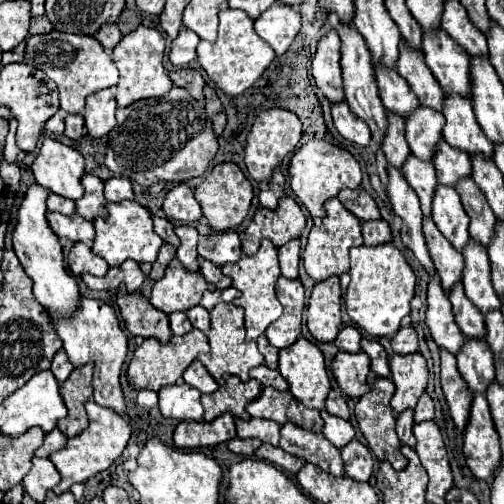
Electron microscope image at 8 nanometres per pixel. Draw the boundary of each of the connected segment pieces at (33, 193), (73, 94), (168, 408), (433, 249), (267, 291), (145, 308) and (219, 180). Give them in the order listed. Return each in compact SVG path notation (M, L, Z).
M32 183L26 189L24 199L18 207L18 223L16 223L16 229L12 233L12 245L14 245L14 253L18 255L26 275L34 281L36 301L42 303L48 313L70 315L70 311L76 311L76 303L80 301L80 293L78 293L76 279L72 275L68 275L64 269L62 247L58 243L56 233L48 227L48 221L46 221L48 193L50 191L38 183Z
M50 31L46 35L30 35L26 41L24 63L32 63L36 69L44 71L60 91L60 107L66 113L82 113L84 101L90 93L96 93L118 83L118 69L104 47L90 35L70 35Z
M176 383L160 389L158 407L164 417L172 417L178 421L200 421L204 413L200 391L188 383Z
M424 217L422 221L422 233L430 251L430 257L434 261L436 273L442 279L442 287L448 293L450 287L462 277L462 269L464 269L464 259L462 253L458 253L448 239L434 227L432 217Z
M262 239L260 249L256 251L256 255L248 257L244 255L240 261L236 263L228 263L222 267L222 273L226 277L232 279L232 287L236 287L240 291L240 297L234 299L234 305L244 307L246 311L246 337L248 339L258 339L266 327L278 319L282 315L282 305L274 295L274 283L280 277L280 267L278 267L278 249L272 245L272 241Z
M120 287L116 303L120 307L124 325L132 335L156 337L160 343L166 343L170 339L172 331L170 331L168 315L152 307L150 301L140 291L128 293L124 291L124 287Z
M220 163L194 189L194 197L200 203L202 213L208 219L210 227L214 231L226 231L226 229L232 229L232 227L236 227L236 225L240 225L244 221L244 217L248 215L254 193L252 193L250 181L244 177L242 169L236 163Z

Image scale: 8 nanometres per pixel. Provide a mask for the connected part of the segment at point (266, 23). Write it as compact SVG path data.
M274 3L254 21L254 29L276 51L276 55L282 55L300 31L300 11L290 5Z

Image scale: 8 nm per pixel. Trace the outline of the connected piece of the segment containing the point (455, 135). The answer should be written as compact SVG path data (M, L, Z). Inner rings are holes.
M446 93L442 113L446 117L442 135L452 147L460 147L468 155L482 153L486 159L492 159L492 143L484 139L468 95Z

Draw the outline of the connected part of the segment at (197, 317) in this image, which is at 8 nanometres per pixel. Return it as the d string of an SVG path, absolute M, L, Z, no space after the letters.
M202 305L192 307L186 315L188 315L190 323L192 323L196 329L200 329L200 331L204 331L204 333L210 329L210 315L208 315L208 311L206 311Z

